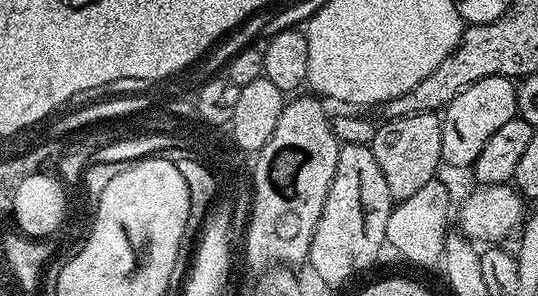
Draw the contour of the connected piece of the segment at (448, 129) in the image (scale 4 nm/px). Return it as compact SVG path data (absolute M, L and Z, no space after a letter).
M490 76L486 80L478 80L478 84L470 84L466 92L458 95L452 103L442 111L442 162L447 166L464 166L471 168L478 160L478 152L486 148L486 140L502 128L502 124L517 117L516 104L517 83L511 78Z

